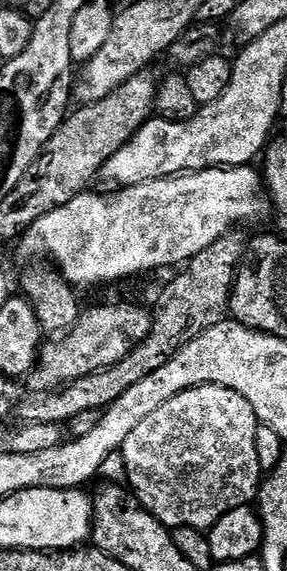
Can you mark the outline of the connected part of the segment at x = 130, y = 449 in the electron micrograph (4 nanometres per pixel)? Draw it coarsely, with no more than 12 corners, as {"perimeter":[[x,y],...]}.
{"perimeter":[[220,384],[185,390],[121,449],[168,530],[258,497],[260,422]]}

